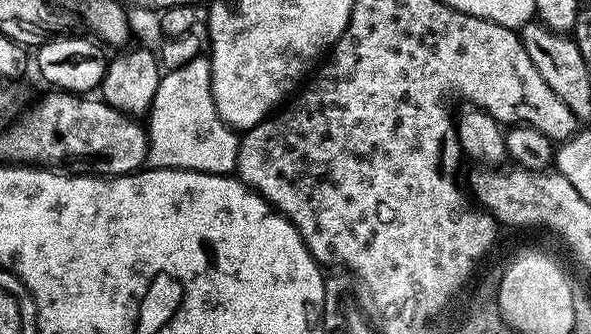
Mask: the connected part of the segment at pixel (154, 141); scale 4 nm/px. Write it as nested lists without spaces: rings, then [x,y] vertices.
[[[204,55],[167,70],[159,81],[146,117],[148,149],[145,164],[153,169],[197,170],[231,174],[236,167],[239,134],[229,128],[214,107],[211,60]]]

